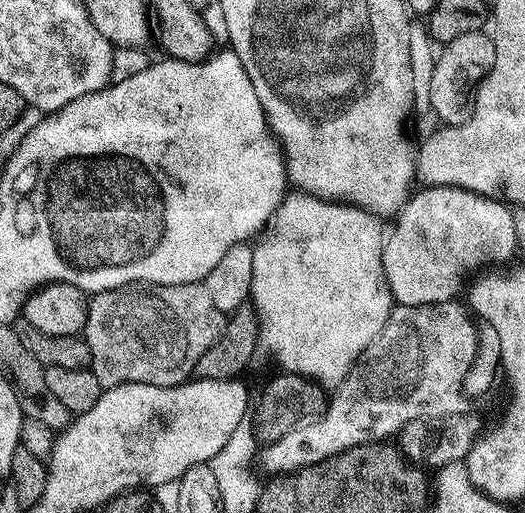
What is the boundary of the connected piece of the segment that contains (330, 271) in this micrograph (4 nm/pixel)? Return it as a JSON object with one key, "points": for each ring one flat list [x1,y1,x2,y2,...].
{"points":[[296,188,290,189,286,193,285,199,275,211,272,218,268,219,263,233,256,239,253,246,253,259,251,260,251,305,257,311,257,316,261,324,261,337,264,345,269,345,273,349,275,357,281,361,280,366,290,374,301,374,305,378,312,378,313,381,322,384,339,384,349,373,354,362,361,357,362,349,371,344,371,340,385,326,389,313,393,311,395,301,393,294,389,291,385,282,384,268,381,263,381,253,383,245,383,232,378,215,369,213,368,210,361,209,360,206,351,206,347,202,340,200,330,200,319,195,308,194,305,190]]}

